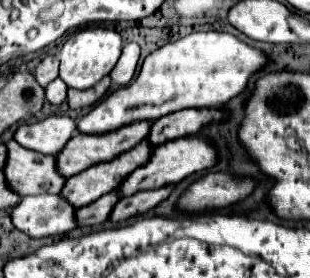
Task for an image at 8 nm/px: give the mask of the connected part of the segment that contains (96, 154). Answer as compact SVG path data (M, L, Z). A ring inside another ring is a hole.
M133 122L107 134L81 134L77 132L67 146L57 154L59 172L63 176L75 176L93 164L111 160L121 152L131 150L147 138L153 122Z

